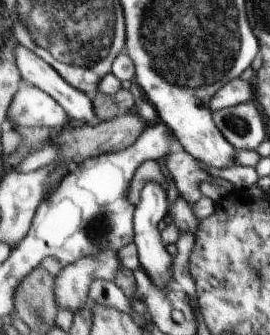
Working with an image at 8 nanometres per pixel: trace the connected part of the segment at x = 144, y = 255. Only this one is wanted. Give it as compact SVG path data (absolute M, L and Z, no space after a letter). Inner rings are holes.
M146 182L139 201L133 210L133 243L138 248L138 256L141 266L146 269L150 280L160 288L169 288L167 285L172 270L173 259L162 242L161 233L158 231L158 223L167 216L167 191L157 182Z

